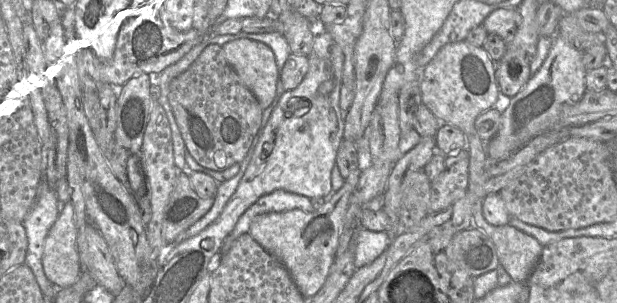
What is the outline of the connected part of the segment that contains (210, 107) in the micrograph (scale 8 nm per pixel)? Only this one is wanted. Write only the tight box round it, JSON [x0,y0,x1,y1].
[168,44,262,170]

